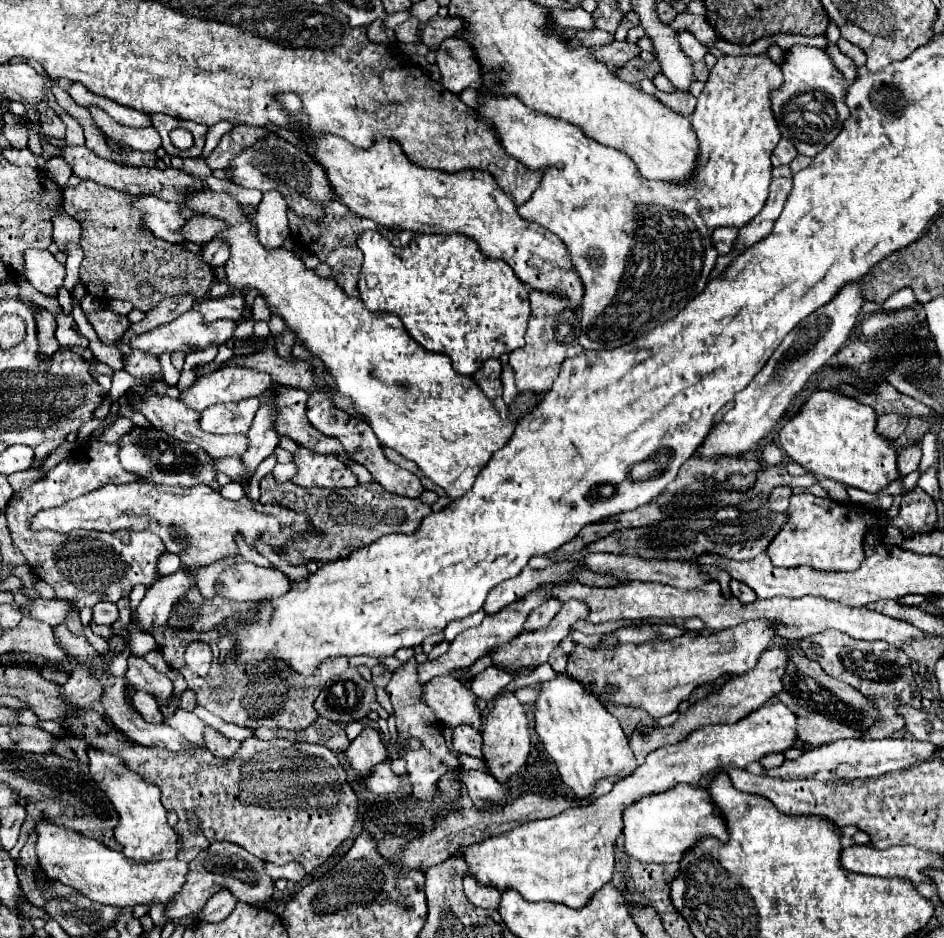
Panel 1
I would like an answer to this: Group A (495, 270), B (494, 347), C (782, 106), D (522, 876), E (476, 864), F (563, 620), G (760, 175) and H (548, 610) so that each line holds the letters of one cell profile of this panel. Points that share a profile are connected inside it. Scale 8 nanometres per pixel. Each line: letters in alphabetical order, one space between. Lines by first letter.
A B
C
D E
F
G
H

